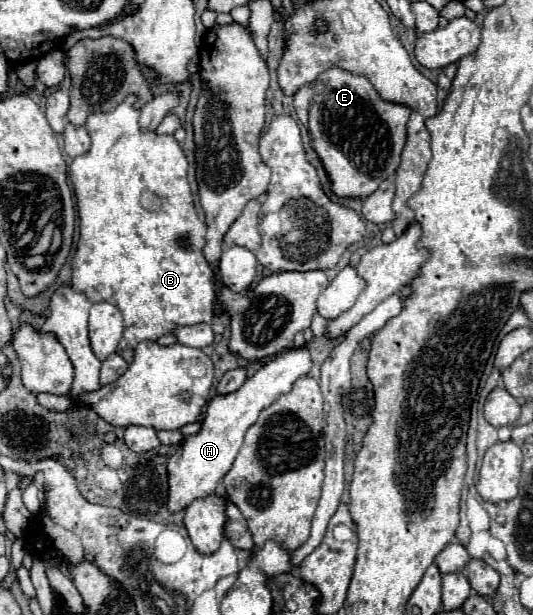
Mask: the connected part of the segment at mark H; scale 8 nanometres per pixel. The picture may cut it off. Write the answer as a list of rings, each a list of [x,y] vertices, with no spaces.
[[[309,348],[301,350],[289,350],[279,356],[275,356],[271,362],[267,362],[263,368],[259,368],[251,378],[245,380],[245,384],[227,396],[215,396],[209,402],[205,420],[201,424],[201,430],[193,436],[187,436],[183,444],[179,446],[178,452],[173,454],[167,463],[168,484],[169,484],[169,510],[177,512],[189,502],[197,498],[205,498],[209,494],[215,494],[219,488],[219,482],[231,468],[247,428],[259,418],[259,412],[273,404],[277,396],[291,390],[293,382],[299,376],[309,374],[313,362]]]

